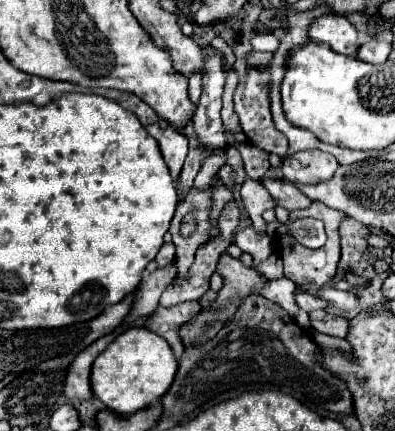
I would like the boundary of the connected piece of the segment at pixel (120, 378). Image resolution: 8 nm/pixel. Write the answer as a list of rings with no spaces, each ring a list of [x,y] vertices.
[[[129,328],[103,350],[91,368],[91,390],[109,410],[131,414],[139,408],[153,406],[171,386],[177,372],[177,360],[167,340],[147,328]]]

